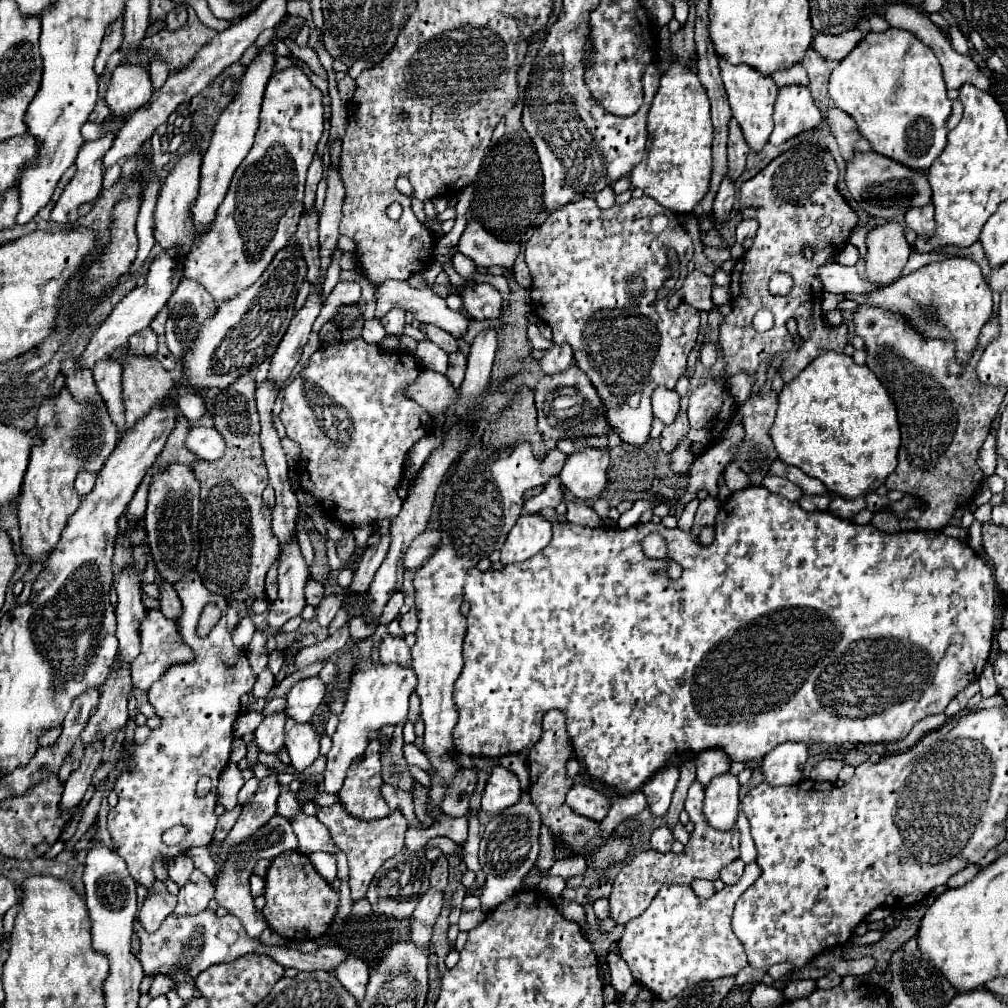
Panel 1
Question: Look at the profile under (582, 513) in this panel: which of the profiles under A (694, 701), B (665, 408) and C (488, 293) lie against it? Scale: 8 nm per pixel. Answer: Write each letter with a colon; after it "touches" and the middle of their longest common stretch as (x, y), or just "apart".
A: touches (585, 525)
B: apart
C: apart

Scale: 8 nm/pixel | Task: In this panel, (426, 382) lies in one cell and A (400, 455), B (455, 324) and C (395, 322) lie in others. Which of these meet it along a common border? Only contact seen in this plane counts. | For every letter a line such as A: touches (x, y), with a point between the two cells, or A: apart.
A: touches (414, 400)
B: apart
C: apart

